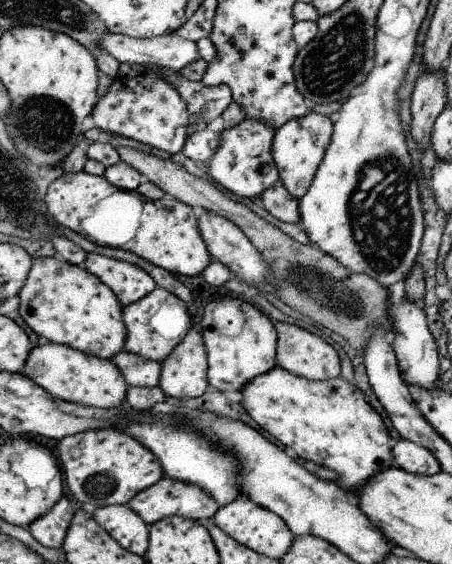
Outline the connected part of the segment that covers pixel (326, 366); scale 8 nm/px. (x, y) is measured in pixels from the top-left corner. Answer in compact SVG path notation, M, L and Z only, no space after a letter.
M275 322L275 329L277 330L276 362L278 366L313 381L340 376L341 362L338 353L320 336L297 325L284 324L284 322Z

